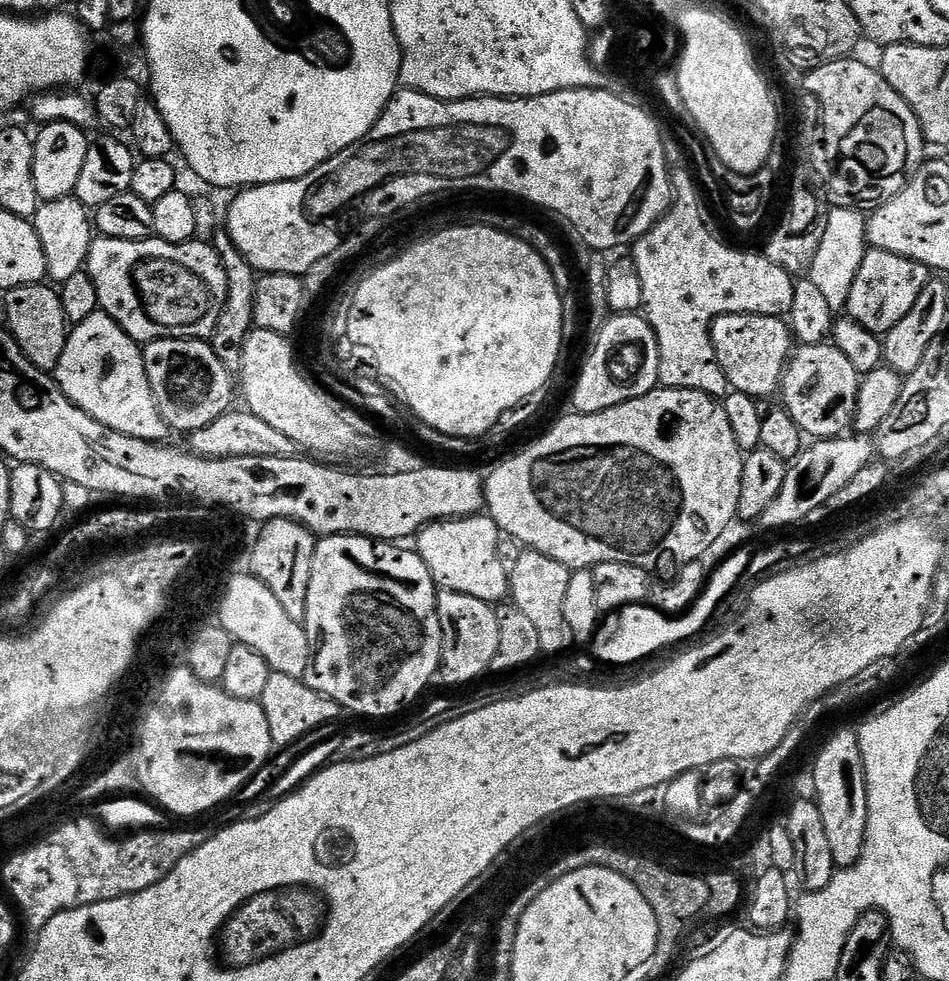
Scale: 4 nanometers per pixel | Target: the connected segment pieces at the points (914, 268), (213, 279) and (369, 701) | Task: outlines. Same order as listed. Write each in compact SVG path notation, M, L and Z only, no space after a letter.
M869 247L854 274L854 284L850 286L847 319L858 322L871 332L885 334L905 318L929 279L930 270L924 264L881 248Z
M97 235L88 251L86 271L98 290L100 308L130 339L143 346L152 340L208 340L224 309L228 283L226 270L211 243L171 244L159 238L123 240Z
M345 534L342 536L325 536L323 538L317 539L316 549L314 550L313 566L310 569L310 582L309 582L309 593L306 594L306 612L305 618L302 623L302 627L308 634L308 641L311 644L311 676L310 683L312 689L315 692L321 692L322 695L328 696L334 703L339 704L341 709L347 710L348 708L352 712L357 712L360 716L392 716L396 711L399 710L403 704L408 704L411 702L415 696L420 696L424 692L424 687L431 682L432 679L437 679L438 673L440 672L440 643L442 642L442 630L440 629L440 619L436 613L436 598L438 595L438 589L436 584L432 580L432 575L430 570L426 566L426 562L422 562L419 552L413 550L411 547L400 548L399 543L396 542L385 542L383 540L372 540L368 536L358 536L355 534Z

